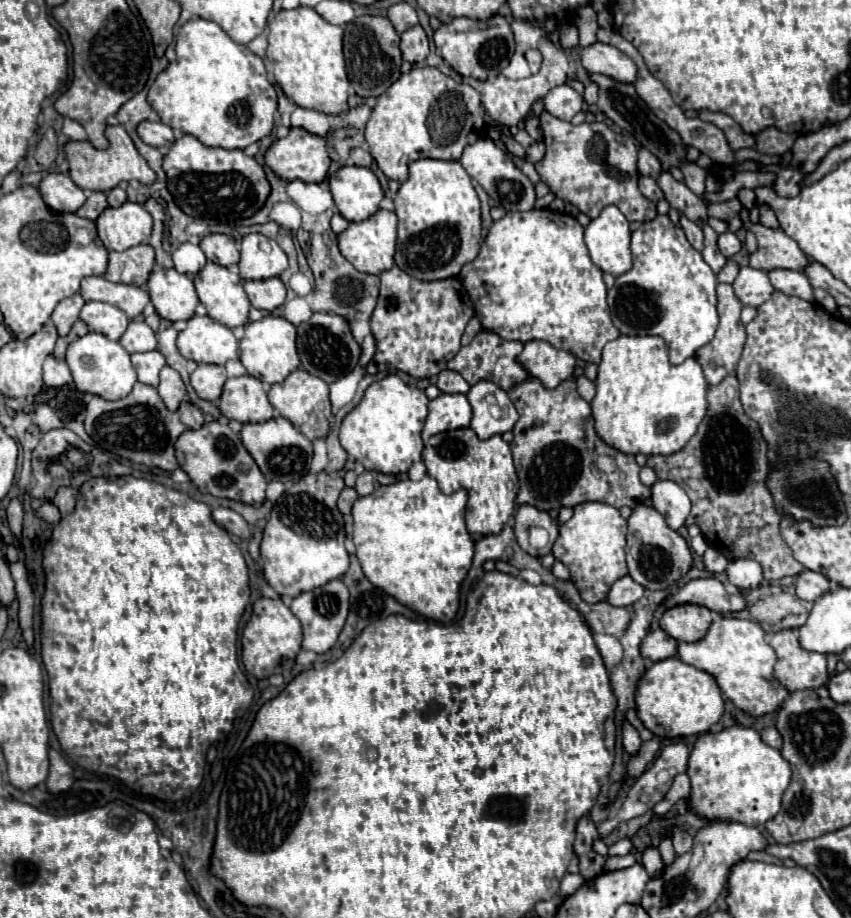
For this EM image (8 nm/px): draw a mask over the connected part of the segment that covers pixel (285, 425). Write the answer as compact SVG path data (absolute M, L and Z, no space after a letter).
M272 418L262 424L244 424L242 444L248 448L250 456L256 460L266 480L296 482L308 474L312 464L312 442L298 432L286 418Z

